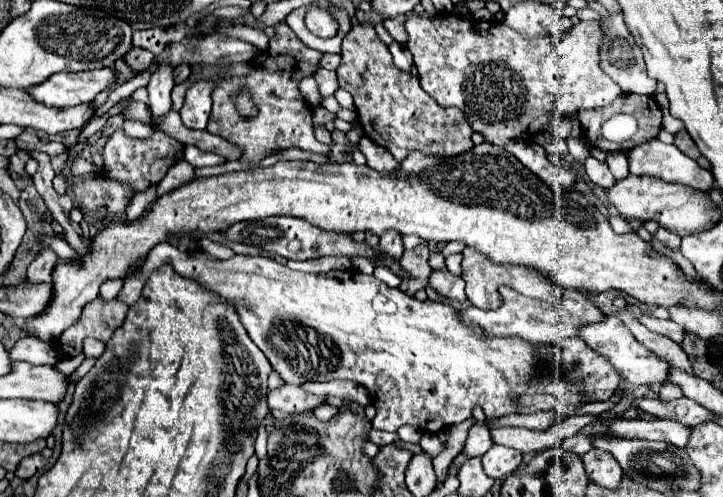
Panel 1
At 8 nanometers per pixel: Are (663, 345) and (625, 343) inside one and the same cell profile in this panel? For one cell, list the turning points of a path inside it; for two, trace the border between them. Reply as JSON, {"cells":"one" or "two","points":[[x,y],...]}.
{"cells":"two","points":[[618,317],[618,319],[621,319],[626,324],[626,327],[630,329],[634,337],[642,345],[665,358],[671,367]]}

